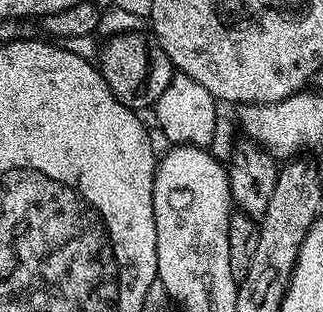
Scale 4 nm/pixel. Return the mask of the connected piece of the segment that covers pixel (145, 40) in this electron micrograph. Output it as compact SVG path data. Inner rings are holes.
M146 31L124 33L107 40L102 54L96 57L96 64L102 71L106 87L116 95L124 107L135 111L149 110L164 95L168 83L175 75L175 67L164 55L157 37ZM147 33L147 34L146 34Z

